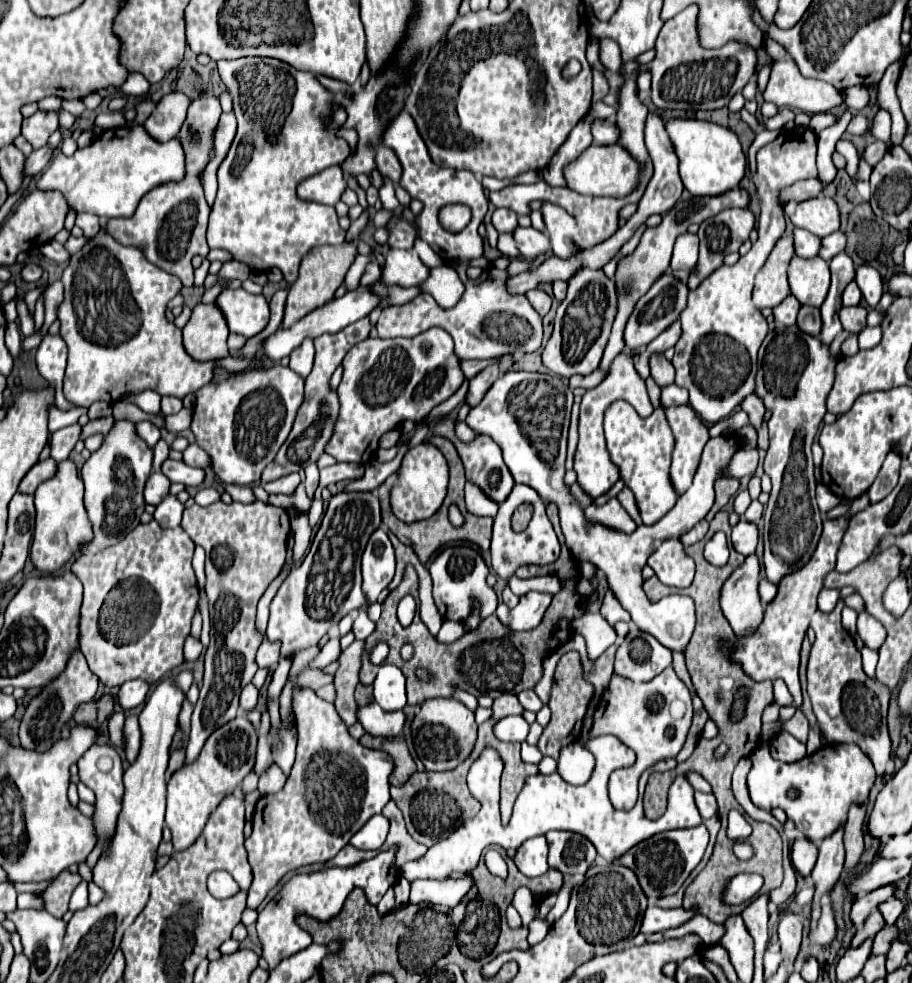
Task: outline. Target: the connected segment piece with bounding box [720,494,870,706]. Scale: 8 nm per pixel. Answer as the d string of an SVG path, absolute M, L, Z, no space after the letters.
M862 494L860 498L852 500L852 506L850 506L846 516L840 516L840 518L834 518L834 520L824 520L822 536L820 536L820 542L818 542L818 546L812 554L812 560L808 560L806 566L802 566L800 570L796 570L796 572L792 572L792 574L788 574L780 580L776 598L764 610L764 620L760 624L760 630L748 637L737 637L736 642L720 640L720 648L724 650L726 658L730 662L740 664L744 674L750 676L752 680L762 682L762 680L782 678L786 682L790 694L794 696L796 706L802 704L802 692L800 692L800 680L798 680L800 646L802 646L802 640L806 636L810 616L816 612L816 596L822 588L822 578L830 570L834 570L834 566L836 566L836 552L840 548L840 542L842 542L842 536L848 528L850 518L856 512L864 510L868 504L870 504L868 496Z

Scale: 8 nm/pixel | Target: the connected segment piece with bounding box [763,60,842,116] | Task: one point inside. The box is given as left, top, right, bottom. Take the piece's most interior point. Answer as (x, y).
(786, 87)

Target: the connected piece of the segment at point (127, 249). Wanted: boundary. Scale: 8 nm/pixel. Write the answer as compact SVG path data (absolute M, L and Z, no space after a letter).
M102 224L102 228L100 228L100 232L94 236L94 238L90 238L84 246L82 246L82 250L80 252L76 252L76 254L72 254L72 258L70 258L70 264L68 264L68 268L64 270L64 274L62 274L62 282L64 282L64 302L62 302L62 306L58 308L58 320L62 322L62 326L60 326L60 336L64 338L64 342L66 342L66 346L68 346L68 366L66 366L66 376L64 376L64 396L66 396L66 400L70 402L70 404L74 404L74 406L90 406L90 404L94 404L94 402L98 402L98 400L104 400L104 402L110 402L110 404L114 404L114 402L118 402L122 396L126 396L128 392L142 392L142 390L154 390L154 392L158 392L160 396L176 396L176 398L184 398L186 394L192 394L192 392L196 392L198 388L202 388L202 386L206 386L210 380L212 380L212 372L214 372L214 366L224 366L226 370L230 370L230 372L244 372L244 370L250 370L250 368L260 368L262 366L262 362L260 360L256 360L256 358L246 358L246 360L242 360L242 358L224 358L224 360L220 360L218 364L214 364L214 362L196 362L190 354L186 354L186 350L184 350L184 346L182 346L182 330L180 328L176 328L172 322L168 322L166 320L166 304L180 292L180 288L182 288L182 282L180 282L180 278L176 278L174 274L168 274L168 272L164 272L164 270L160 270L158 266L152 266L152 262L148 262L146 258L144 258L144 252L140 250L140 248L134 248L134 246L124 246L124 244L120 244L120 242L116 242L106 230L104 230L104 224Z

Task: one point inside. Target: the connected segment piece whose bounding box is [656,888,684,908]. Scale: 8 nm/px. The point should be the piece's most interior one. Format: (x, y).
(675, 901)

